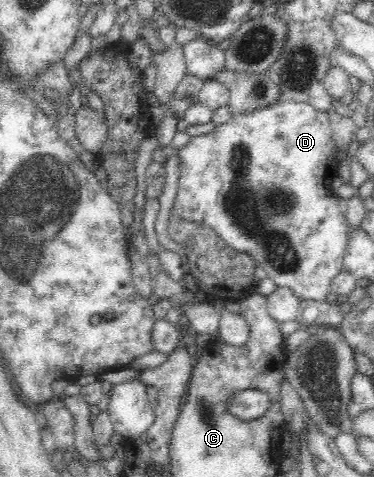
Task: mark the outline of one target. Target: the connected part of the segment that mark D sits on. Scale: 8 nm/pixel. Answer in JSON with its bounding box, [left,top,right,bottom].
[169,95,349,303]

